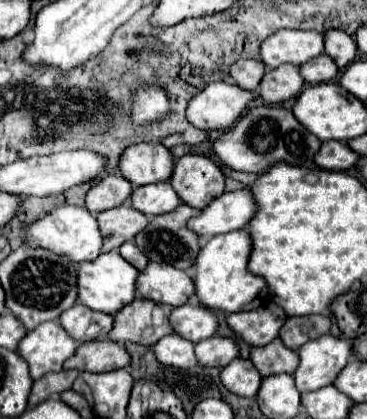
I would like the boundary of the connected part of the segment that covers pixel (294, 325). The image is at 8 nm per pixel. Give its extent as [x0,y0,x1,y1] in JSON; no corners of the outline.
[280,314,332,350]

